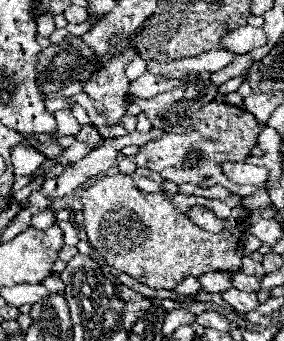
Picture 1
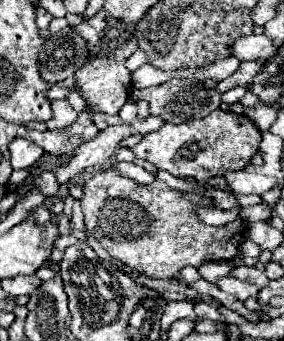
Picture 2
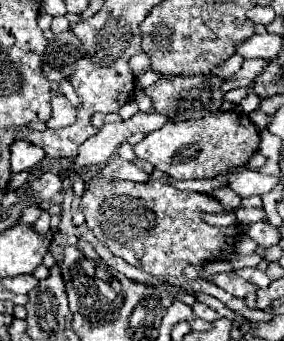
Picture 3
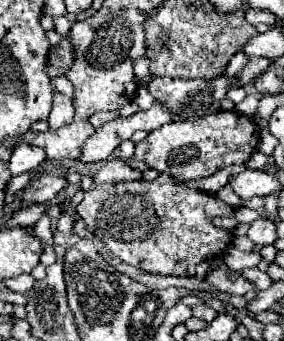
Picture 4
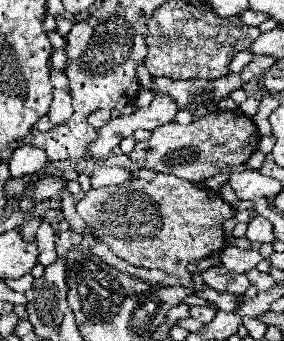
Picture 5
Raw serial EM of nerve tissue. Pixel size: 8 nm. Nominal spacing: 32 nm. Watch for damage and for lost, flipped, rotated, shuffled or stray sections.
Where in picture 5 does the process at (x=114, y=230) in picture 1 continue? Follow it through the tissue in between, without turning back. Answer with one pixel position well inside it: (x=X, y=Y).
(x=167, y=223)

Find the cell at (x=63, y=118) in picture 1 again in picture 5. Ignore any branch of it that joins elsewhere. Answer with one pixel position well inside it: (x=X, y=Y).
(x=61, y=111)

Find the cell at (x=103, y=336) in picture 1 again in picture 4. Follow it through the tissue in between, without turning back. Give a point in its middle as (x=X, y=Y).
(x=112, y=311)

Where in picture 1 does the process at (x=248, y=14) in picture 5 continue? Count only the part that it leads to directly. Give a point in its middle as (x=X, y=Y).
(x=264, y=0)

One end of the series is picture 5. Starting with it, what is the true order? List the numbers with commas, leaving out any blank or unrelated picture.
5, 4, 3, 2, 1

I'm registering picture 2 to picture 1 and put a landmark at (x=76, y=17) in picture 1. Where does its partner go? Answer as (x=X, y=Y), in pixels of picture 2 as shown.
(x=74, y=8)

